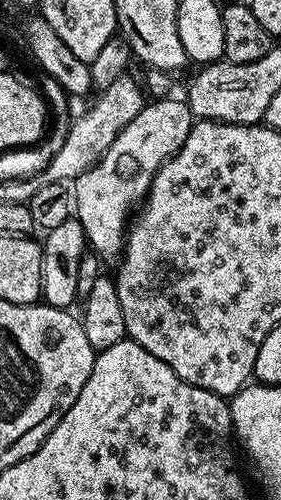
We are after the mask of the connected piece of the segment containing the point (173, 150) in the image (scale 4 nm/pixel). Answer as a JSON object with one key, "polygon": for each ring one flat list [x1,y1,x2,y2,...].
{"polygon":[[155,97,144,102,141,113,137,113,137,117,133,117,133,121,129,121,129,125,125,125,125,129,121,129,121,133,113,141,113,145,109,145,109,149,103,152,102,157,91,170,74,179,75,218,81,221,87,234,88,244,92,248,107,247,111,243,111,235,122,236,126,232,133,212,147,198,153,177,159,172,161,165,166,163,172,155,177,154,181,145,185,145,193,122,191,107,187,104,186,98,171,98]]}

